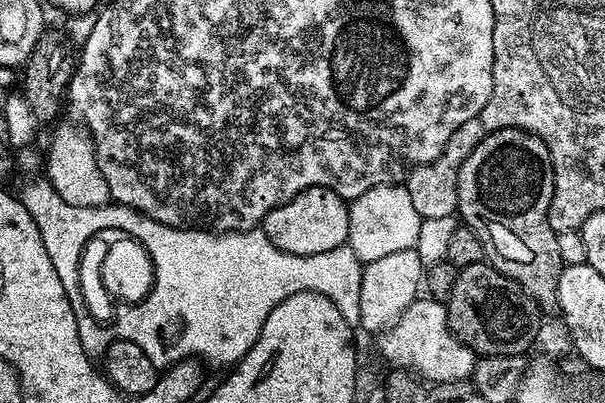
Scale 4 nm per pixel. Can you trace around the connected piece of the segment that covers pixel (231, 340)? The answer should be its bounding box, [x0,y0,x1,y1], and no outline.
[21,177,459,369]

